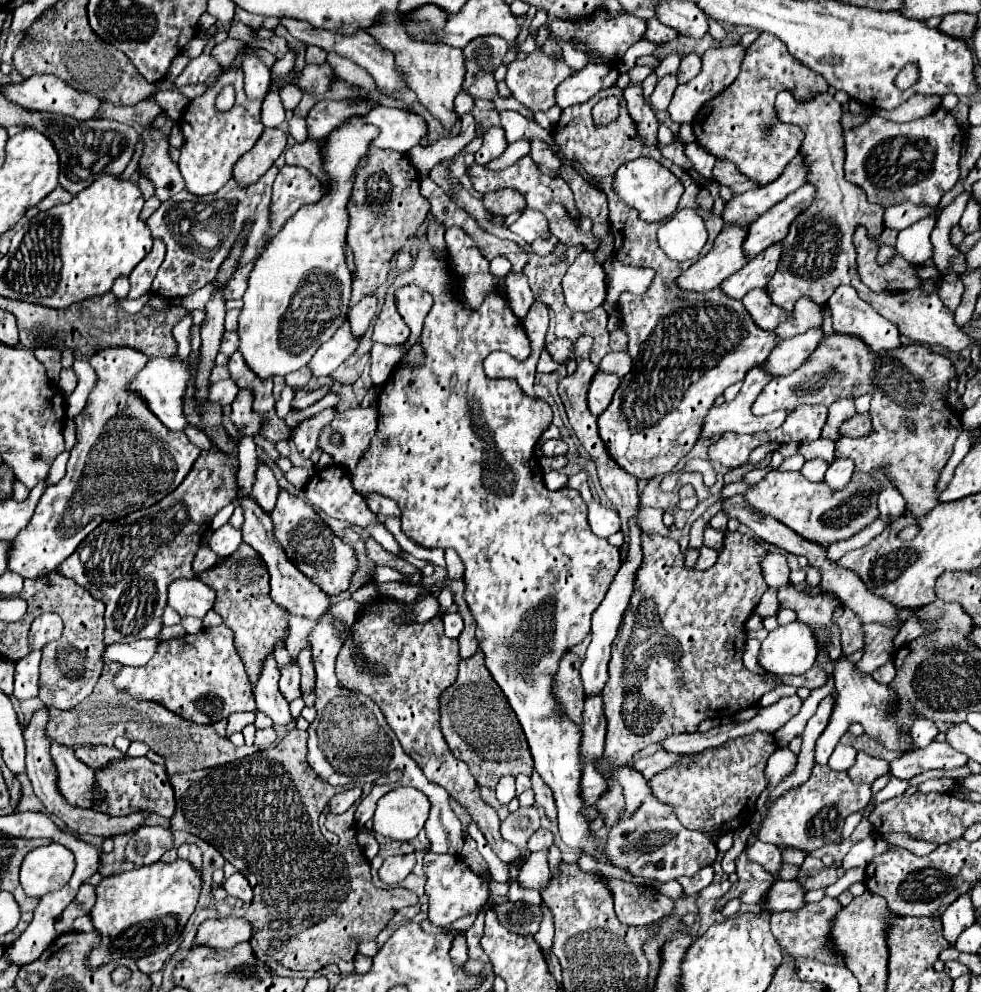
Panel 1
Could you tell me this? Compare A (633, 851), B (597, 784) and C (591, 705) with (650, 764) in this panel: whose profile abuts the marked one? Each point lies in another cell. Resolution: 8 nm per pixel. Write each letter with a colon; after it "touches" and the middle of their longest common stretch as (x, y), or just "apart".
A: touches (639, 772)
B: apart
C: apart

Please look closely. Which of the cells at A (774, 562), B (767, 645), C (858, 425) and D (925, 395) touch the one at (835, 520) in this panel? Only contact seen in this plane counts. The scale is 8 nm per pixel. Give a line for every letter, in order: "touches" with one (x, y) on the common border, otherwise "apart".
A: apart
B: apart
C: apart
D: touches (861, 471)

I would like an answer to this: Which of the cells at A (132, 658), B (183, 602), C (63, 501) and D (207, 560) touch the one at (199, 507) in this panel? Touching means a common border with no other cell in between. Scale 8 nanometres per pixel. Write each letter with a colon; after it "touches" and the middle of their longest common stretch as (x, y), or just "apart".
A: touches (131, 641)
B: touches (172, 582)
C: touches (132, 512)
D: touches (193, 559)

